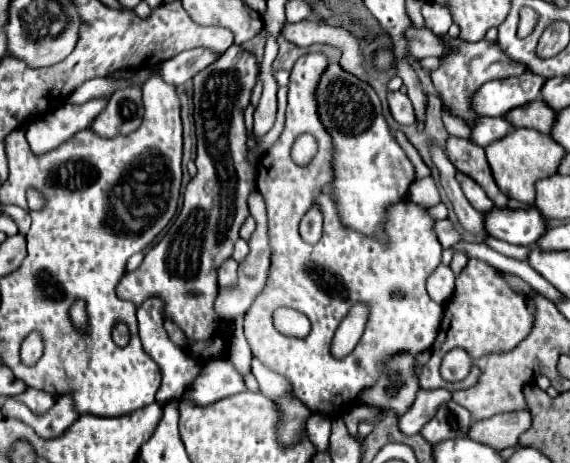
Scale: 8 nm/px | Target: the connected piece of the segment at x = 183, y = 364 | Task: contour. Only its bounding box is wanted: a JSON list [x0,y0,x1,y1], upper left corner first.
[137,296,201,406]

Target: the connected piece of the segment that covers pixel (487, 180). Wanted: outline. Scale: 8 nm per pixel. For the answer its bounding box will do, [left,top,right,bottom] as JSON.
[447,136,507,208]

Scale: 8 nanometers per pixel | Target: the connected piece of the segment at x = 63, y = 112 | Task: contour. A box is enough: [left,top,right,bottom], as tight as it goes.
[27,98,109,156]

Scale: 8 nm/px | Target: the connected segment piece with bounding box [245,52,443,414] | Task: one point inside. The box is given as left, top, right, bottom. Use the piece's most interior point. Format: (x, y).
(323, 281)

